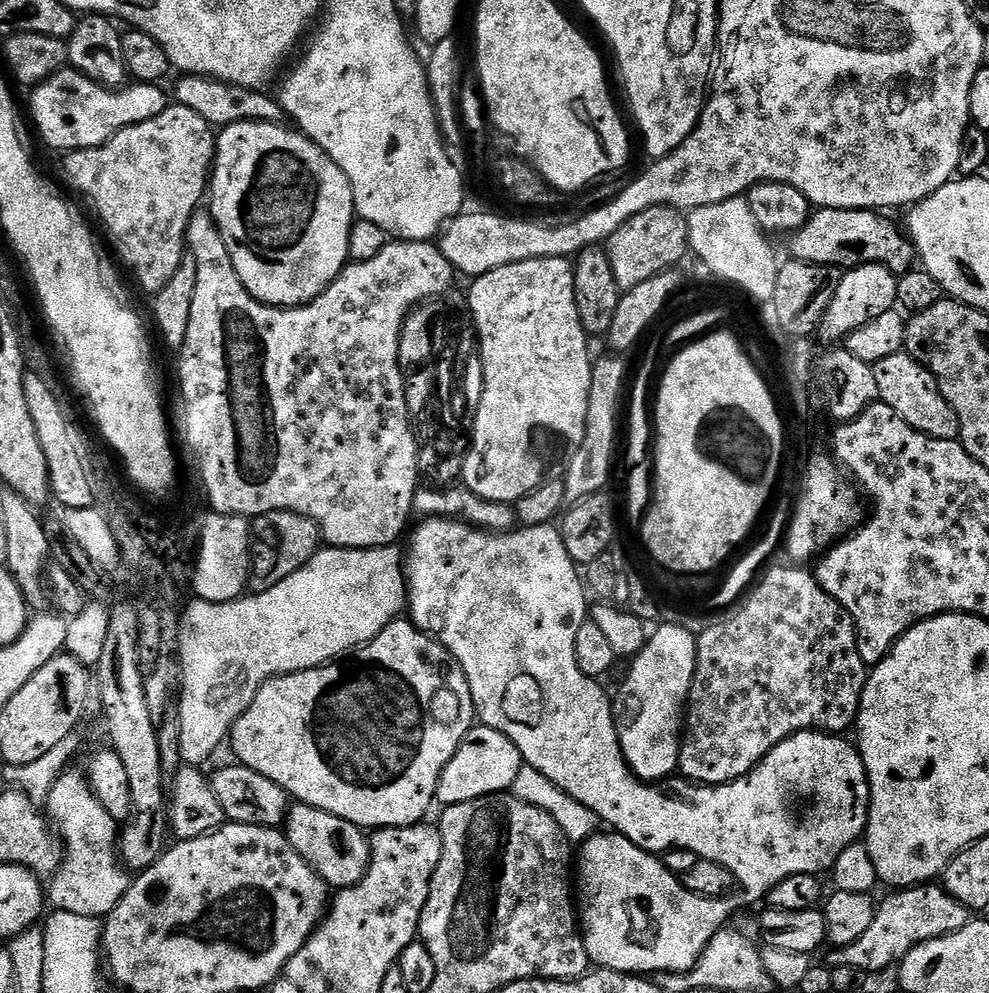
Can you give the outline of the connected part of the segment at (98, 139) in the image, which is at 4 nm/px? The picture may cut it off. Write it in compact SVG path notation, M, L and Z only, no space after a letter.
M61 70L31 89L32 120L40 127L41 138L52 148L97 148L123 128L162 114L162 110L170 104L169 97L162 89L154 84L132 82L113 90L95 84L80 72Z

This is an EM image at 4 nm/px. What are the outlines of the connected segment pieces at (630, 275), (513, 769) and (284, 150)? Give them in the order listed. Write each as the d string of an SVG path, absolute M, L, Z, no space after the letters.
M658 206L650 210L642 210L642 214L634 214L606 241L606 251L610 270L614 270L614 282L626 293L646 278L654 278L658 274L677 267L676 263L685 255L689 255L688 217L679 208Z
M473 726L458 746L454 758L450 758L450 762L442 770L436 787L436 800L447 806L492 796L496 792L508 792L514 778L518 778L521 766L520 752L514 746L514 742L510 742L510 738L493 728Z
M238 122L223 129L216 137L216 159L210 173L210 211L216 219L218 230L222 234L222 242L226 242L226 250L230 254L230 262L238 274L238 278L244 284L244 288L256 300L263 304L269 304L271 308L299 308L301 304L309 304L314 298L318 298L335 280L336 276L348 258L348 235L354 221L357 219L356 207L352 201L352 187L346 178L346 174L328 157L324 151L303 132L284 128L283 123L263 124L262 122Z

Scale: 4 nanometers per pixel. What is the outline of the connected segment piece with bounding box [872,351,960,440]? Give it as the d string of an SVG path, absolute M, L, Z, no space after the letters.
M907 351L890 354L890 358L882 358L882 362L872 365L872 369L874 379L878 381L879 403L890 406L893 416L930 438L960 439L958 414L954 414L950 402L942 398L942 390L932 373L908 355Z

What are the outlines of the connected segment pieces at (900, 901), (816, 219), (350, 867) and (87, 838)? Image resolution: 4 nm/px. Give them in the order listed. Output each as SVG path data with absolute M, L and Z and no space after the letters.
M939 883L917 884L915 888L896 890L891 894L893 896L879 901L874 922L870 922L870 927L862 933L862 938L858 938L858 942L850 942L850 946L831 953L833 965L853 967L854 970L865 974L884 972L887 968L895 969L903 960L904 955L914 946L918 946L922 942L930 942L934 938L942 938L946 934L954 934L958 930L962 930L962 926L966 926L969 922L970 910L966 906L962 906L962 902L955 900L949 892L944 891Z
M822 208L813 211L808 221L803 224L797 232L791 233L792 260L801 260L804 264L830 264L841 270L858 268L861 264L884 264L890 271L903 274L913 267L917 259L916 249L912 247L912 241L908 239L903 231L900 232L887 220L887 215L876 210L861 210L851 208Z
M296 802L289 807L286 813L282 831L287 836L292 849L319 874L321 880L324 881L329 889L339 890L349 888L358 882L362 882L362 878L366 874L368 863L372 857L370 840L366 835L365 829L359 828L354 822L346 822L346 818L338 818L326 810L318 810L309 804Z
M65 770L56 777L46 801L46 815L59 839L62 841L62 859L55 876L51 877L46 888L46 900L55 911L69 912L106 918L122 902L130 883L130 873L118 855L118 822L106 814L102 802L92 793L87 779L72 770Z

